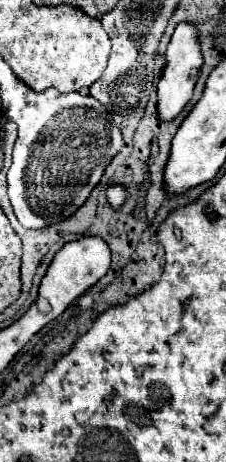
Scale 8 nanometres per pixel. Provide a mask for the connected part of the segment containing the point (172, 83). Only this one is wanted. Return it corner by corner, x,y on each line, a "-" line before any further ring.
191,23
177,25
177,29
169,41
165,59
167,59
167,63
163,67
163,75
157,83
157,117
161,121
169,121
179,115
179,111
189,103
189,99
193,95
193,87
197,83
197,75
199,75
203,59
201,59
201,49
197,43
197,31
191,27

